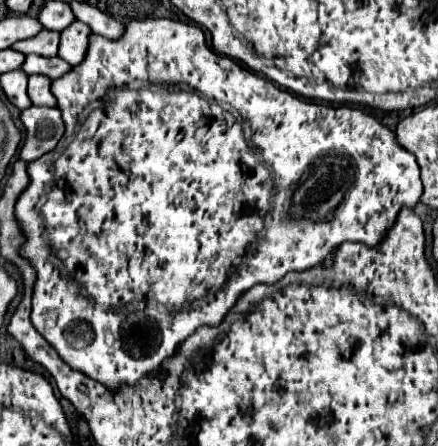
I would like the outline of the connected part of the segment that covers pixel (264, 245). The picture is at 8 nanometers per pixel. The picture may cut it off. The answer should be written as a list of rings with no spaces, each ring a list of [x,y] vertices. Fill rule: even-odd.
[[[146,18],[146,20],[132,20],[132,22],[128,22],[128,24],[126,24],[126,32],[124,32],[124,38],[120,38],[120,40],[108,40],[108,38],[104,38],[104,36],[98,36],[98,34],[92,34],[92,38],[90,38],[90,46],[88,46],[88,54],[86,54],[86,58],[84,58],[84,62],[82,62],[82,64],[80,64],[80,66],[74,66],[74,68],[72,68],[72,72],[68,72],[68,74],[64,74],[64,78],[58,78],[58,80],[54,80],[54,82],[52,82],[52,94],[54,94],[54,96],[56,96],[56,100],[58,100],[58,102],[60,102],[60,104],[58,104],[58,106],[60,106],[60,110],[62,110],[62,112],[64,112],[64,114],[62,114],[62,118],[64,118],[64,122],[66,122],[66,134],[64,134],[64,138],[66,138],[66,142],[70,142],[70,140],[72,140],[72,138],[74,138],[74,140],[72,140],[72,142],[70,142],[70,144],[68,144],[68,146],[66,146],[66,150],[64,150],[64,152],[62,152],[62,156],[60,156],[60,148],[56,148],[56,150],[54,150],[54,152],[48,152],[48,154],[46,154],[46,156],[44,156],[44,158],[38,158],[38,160],[36,160],[36,162],[32,162],[32,164],[30,164],[30,166],[28,166],[28,174],[30,174],[30,180],[32,180],[32,182],[30,182],[30,186],[28,186],[28,190],[24,190],[24,194],[20,194],[20,198],[18,198],[18,202],[16,202],[16,218],[18,218],[18,222],[20,222],[20,224],[22,224],[22,228],[24,228],[24,234],[26,234],[26,238],[28,238],[28,240],[26,240],[26,244],[24,244],[24,246],[22,246],[22,250],[24,250],[24,256],[26,256],[26,258],[30,258],[30,260],[32,260],[32,264],[34,264],[34,266],[36,266],[36,270],[38,270],[38,282],[36,282],[36,288],[34,288],[34,298],[32,298],[32,320],[34,320],[34,326],[36,326],[36,330],[38,330],[38,332],[40,332],[40,334],[42,334],[42,336],[44,336],[44,338],[46,338],[46,340],[48,340],[48,342],[50,342],[50,344],[52,344],[52,346],[54,346],[54,348],[56,348],[56,350],[58,350],[58,354],[60,354],[60,358],[62,358],[62,360],[64,360],[64,362],[66,362],[66,364],[68,364],[68,366],[72,366],[72,368],[74,368],[74,370],[80,370],[80,372],[84,372],[84,374],[88,374],[88,376],[90,376],[90,378],[96,378],[96,380],[98,380],[98,382],[104,382],[104,386],[108,386],[108,388],[110,388],[110,390],[118,390],[118,388],[120,388],[120,386],[124,386],[124,384],[130,384],[130,386],[132,386],[132,384],[136,384],[136,382],[138,382],[138,380],[140,380],[140,378],[142,378],[142,376],[144,376],[144,374],[146,374],[146,372],[156,372],[156,370],[160,370],[160,366],[162,366],[162,360],[164,360],[164,358],[168,358],[168,356],[172,356],[172,354],[174,354],[174,352],[176,352],[176,346],[178,346],[178,344],[180,344],[180,342],[182,342],[182,340],[186,340],[186,338],[188,338],[188,336],[190,336],[190,334],[192,334],[192,332],[194,332],[194,330],[196,330],[196,328],[198,328],[198,326],[202,326],[202,324],[210,324],[210,326],[216,326],[216,324],[220,324],[220,322],[222,322],[222,318],[224,318],[224,316],[226,316],[226,312],[228,312],[228,310],[230,310],[230,308],[232,308],[232,306],[234,306],[234,304],[236,304],[236,300],[238,300],[238,296],[240,296],[240,294],[242,294],[242,292],[246,292],[246,290],[248,290],[248,288],[252,288],[252,286],[254,286],[254,284],[274,284],[274,282],[278,282],[278,280],[280,280],[280,278],[282,278],[282,276],[284,276],[284,274],[286,274],[286,272],[290,272],[290,270],[298,270],[298,272],[302,272],[302,270],[308,270],[308,268],[314,268],[314,266],[318,266],[318,264],[322,264],[322,262],[326,262],[326,260],[330,260],[330,258],[332,258],[332,252],[334,252],[334,250],[336,250],[336,248],[338,248],[338,246],[340,246],[340,244],[342,244],[342,242],[364,242],[364,244],[366,244],[366,246],[376,246],[376,244],[378,244],[378,242],[380,242],[380,240],[382,240],[382,238],[384,238],[384,234],[386,234],[386,230],[388,230],[388,228],[390,228],[390,226],[392,226],[392,224],[394,224],[394,220],[396,220],[396,216],[398,216],[398,212],[400,212],[400,208],[402,208],[402,206],[408,206],[408,208],[414,208],[414,206],[416,206],[416,202],[418,202],[418,200],[420,200],[420,194],[422,194],[422,182],[420,182],[420,168],[418,168],[418,164],[416,164],[416,158],[414,158],[414,156],[412,156],[412,154],[410,154],[410,152],[408,152],[408,150],[406,150],[406,152],[404,152],[404,148],[402,148],[402,146],[400,146],[400,144],[398,144],[398,142],[396,142],[396,138],[394,138],[394,132],[392,132],[392,130],[388,130],[388,128],[386,128],[386,126],[382,126],[382,124],[380,124],[380,122],[378,122],[378,120],[376,120],[376,118],[374,118],[374,116],[370,116],[370,114],[366,114],[366,112],[362,112],[362,110],[358,110],[358,108],[348,108],[348,106],[324,106],[324,104],[316,104],[316,102],[306,102],[306,100],[302,100],[302,98],[298,98],[298,96],[294,96],[294,94],[288,94],[288,92],[286,92],[286,90],[280,90],[280,88],[278,88],[278,86],[274,86],[274,84],[272,84],[272,82],[270,82],[270,80],[268,80],[268,79],[266,79],[266,78],[262,78],[262,76],[258,76],[258,74],[254,74],[254,72],[250,72],[250,70],[246,70],[246,68],[242,68],[242,66],[240,66],[240,64],[236,64],[236,62],[234,62],[234,60],[230,60],[230,58],[224,58],[224,56],[222,56],[222,54],[218,54],[218,52],[214,52],[214,50],[210,50],[210,48],[208,48],[208,46],[206,46],[206,40],[204,40],[204,32],[202,32],[202,30],[200,30],[200,28],[198,28],[198,26],[194,26],[194,24],[186,24],[186,22],[178,22],[178,20],[166,20],[166,18],[158,18],[158,20],[154,20],[154,18]],[[134,80],[146,80],[146,82],[152,82],[152,84],[166,84],[166,86],[146,86],[146,88],[140,88],[140,90],[136,90],[136,92],[132,92],[132,90],[128,90],[128,88],[126,88],[126,90],[122,90],[122,92],[118,92],[118,94],[116,94],[116,96],[114,96],[114,98],[106,98],[106,100],[102,100],[102,99],[104,99],[104,98],[105,98],[105,97],[106,97],[106,96],[108,96],[108,95],[110,95],[110,94],[111,94],[111,93],[112,93],[112,91],[113,91],[113,90],[114,90],[114,89],[115,89],[115,88],[122,88],[122,86],[126,86],[126,84],[130,84],[130,82],[134,82]],[[188,86],[190,86],[190,88],[194,88],[194,90],[198,90],[198,92],[200,92],[200,94],[202,94],[202,96],[208,96],[208,98],[216,98],[216,102],[217,102],[217,103],[219,103],[219,104],[216,104],[216,102],[208,102],[208,100],[204,100],[204,98],[200,98],[200,96],[196,96],[196,94],[194,94],[194,92],[186,92],[186,90],[190,90],[190,89],[189,89],[189,88],[188,88]],[[97,100],[102,100],[102,102],[100,102],[100,108],[96,108],[96,110],[92,110],[92,114],[90,114],[90,116],[88,116],[88,118],[86,118],[86,106],[90,106],[90,104],[91,104],[91,103],[92,103],[92,102],[94,102],[94,101],[97,101]],[[220,104],[221,104],[221,105],[222,105],[222,104],[223,104],[223,105],[224,105],[224,106],[227,106],[227,107],[228,107],[228,110],[230,110],[230,112],[232,112],[232,114],[233,114],[233,115],[234,115],[234,116],[235,116],[235,117],[236,117],[236,118],[234,118],[234,116],[230,116],[230,114],[228,114],[228,112],[224,112],[224,110],[222,110],[222,106],[220,106]],[[240,118],[242,118],[242,120],[244,120],[244,124],[248,124],[248,126],[250,126],[250,128],[251,128],[251,131],[252,131],[252,136],[251,136],[251,141],[249,141],[249,133],[245,133],[245,132],[244,132],[244,131],[243,131],[243,129],[242,129],[242,126],[240,126],[240,124],[238,124],[238,122],[240,122]],[[248,145],[249,145],[249,146],[251,146],[251,147],[252,147],[252,148],[254,148],[254,152],[256,152],[256,154],[262,154],[262,158],[264,158],[264,162],[266,162],[266,166],[268,166],[268,168],[270,168],[270,170],[269,170],[269,169],[268,169],[268,168],[267,168],[267,167],[266,167],[266,166],[265,166],[265,165],[264,165],[264,164],[258,164],[258,165],[257,165],[257,166],[255,166],[255,167],[254,167],[254,168],[252,168],[252,169],[250,169],[250,170],[249,170],[249,171],[248,171]],[[52,166],[54,166],[54,188],[52,188],[52,192],[50,192],[50,196],[48,196],[48,202],[46,202],[46,204],[44,204],[44,208],[42,208],[42,214],[44,214],[44,220],[42,220],[42,216],[40,216],[40,214],[38,214],[38,210],[34,210],[34,208],[36,208],[36,202],[38,202],[38,198],[40,198],[40,196],[42,196],[42,194],[44,194],[44,192],[46,192],[46,188],[48,188],[48,184],[52,184]],[[271,204],[272,204],[272,210],[270,210],[270,216],[272,216],[272,218],[270,218],[270,220],[268,220],[268,228],[266,228],[266,230],[264,230],[264,222],[262,222],[262,224],[258,224],[258,214],[256,214],[256,224],[254,224],[254,218],[252,218],[252,212],[256,212],[256,211],[257,211],[257,212],[259,212],[259,211],[260,211],[260,212],[263,212],[263,213],[264,213],[264,212],[267,212],[267,211],[268,211],[268,210],[269,210],[269,209],[270,209],[270,208],[271,208]],[[52,250],[54,250],[54,252],[56,252],[56,254],[58,254],[58,258],[60,258],[60,260],[62,260],[62,262],[64,262],[64,264],[66,264],[66,268],[68,268],[68,270],[70,270],[70,272],[72,272],[72,274],[74,274],[74,278],[76,278],[76,280],[78,280],[78,284],[80,284],[80,286],[82,286],[82,288],[84,288],[84,290],[86,290],[86,292],[88,292],[88,296],[86,296],[86,294],[84,294],[84,292],[82,292],[82,290],[81,290],[81,289],[80,289],[80,286],[77,286],[77,284],[76,284],[76,282],[74,282],[74,279],[73,279],[73,278],[70,278],[70,279],[69,279],[69,280],[67,280],[67,279],[66,279],[66,278],[64,278],[64,277],[63,277],[63,276],[62,276],[62,275],[61,275],[61,270],[62,270],[62,266],[60,266],[60,264],[56,264],[56,262],[55,262],[55,260],[54,260],[54,259],[53,259],[53,257],[52,257]],[[134,300],[156,300],[156,302],[140,302],[140,318],[138,318],[138,316],[136,316],[136,318],[132,318],[132,320],[128,320],[128,318],[126,318],[126,316],[122,316],[122,317],[121,317],[121,316],[119,316],[119,315],[118,315],[118,311],[119,311],[119,310],[122,310],[122,309],[124,309],[124,307],[120,307],[120,306],[126,306],[126,304],[130,304],[130,302],[134,302]]]

